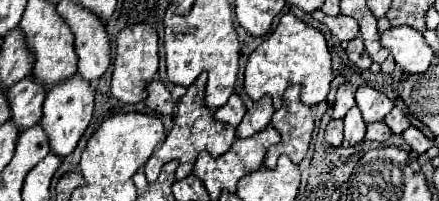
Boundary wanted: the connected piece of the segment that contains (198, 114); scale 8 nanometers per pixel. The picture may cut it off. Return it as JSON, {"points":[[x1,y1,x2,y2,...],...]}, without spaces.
{"points":[[201,73,197,77,197,81,187,89,187,93,177,101,177,115,173,121,173,129,169,131,167,139,163,141,163,145,149,157,147,165,145,165,145,175,147,181,153,183,159,177,159,171,165,163,177,159,179,161,179,169,175,173,177,179,183,179,191,173,193,163,197,159,197,155,201,151,207,151,211,157,219,157,223,153,227,153,235,141,235,129,231,125,225,125,221,121,217,121,211,113,211,109,207,109,203,95,205,95,205,83,207,83,207,73]]}

